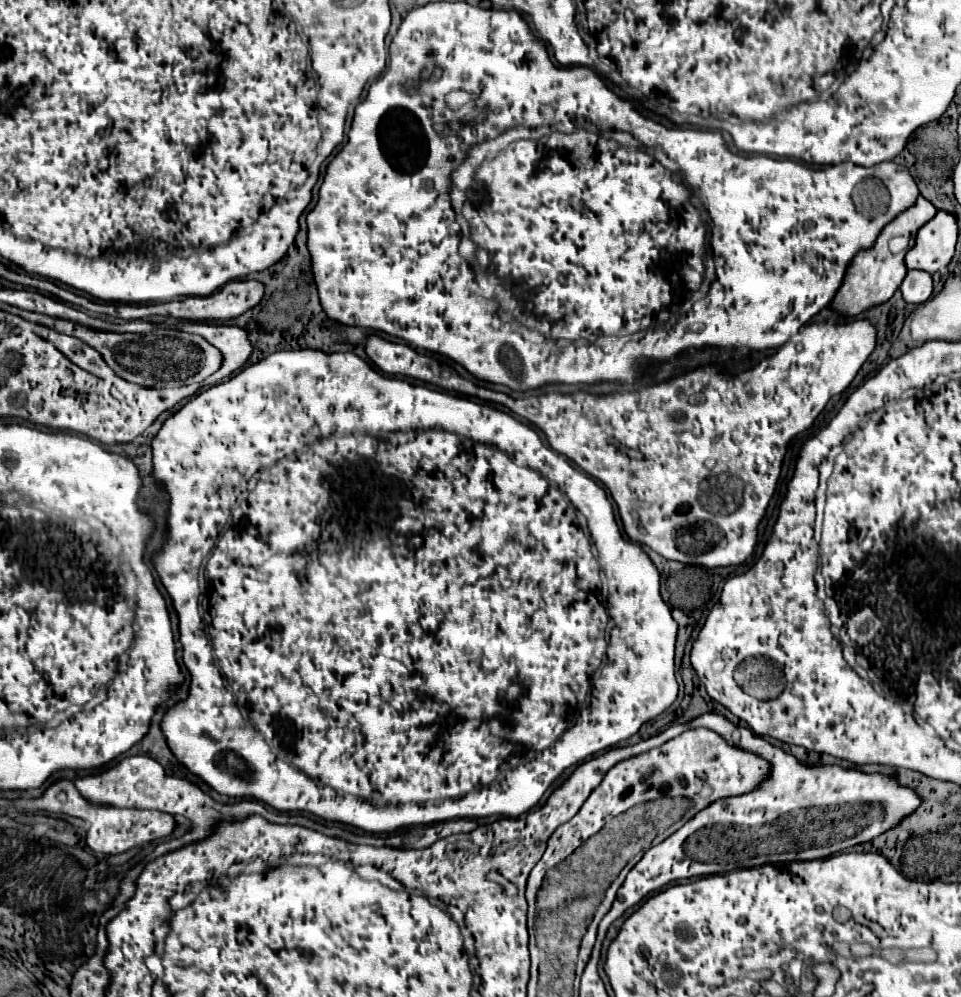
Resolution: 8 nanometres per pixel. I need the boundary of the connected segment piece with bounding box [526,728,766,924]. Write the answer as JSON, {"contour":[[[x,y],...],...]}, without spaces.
{"contour":[[[706,728],[688,730],[676,736],[674,740],[668,740],[664,746],[652,748],[646,754],[638,754],[634,758],[618,762],[610,770],[610,776],[606,774],[606,778],[602,780],[602,786],[598,786],[598,790],[594,790],[588,796],[580,812],[552,834],[544,856],[532,868],[528,876],[528,888],[526,888],[526,900],[530,906],[530,912],[528,912],[530,924],[536,912],[536,894],[538,894],[538,888],[542,888],[542,880],[546,878],[546,872],[550,868],[556,868],[560,862],[564,862],[580,844],[584,844],[594,832],[598,832],[598,828],[604,826],[604,820],[608,816],[612,818],[640,802],[656,800],[662,796],[670,796],[670,798],[684,796],[688,800],[694,800],[700,796],[700,808],[704,808],[706,804],[712,804],[718,798],[750,792],[750,788],[756,788],[758,782],[762,782],[764,768],[766,764],[762,762],[760,756],[728,746],[724,738],[720,738],[716,732]]]}

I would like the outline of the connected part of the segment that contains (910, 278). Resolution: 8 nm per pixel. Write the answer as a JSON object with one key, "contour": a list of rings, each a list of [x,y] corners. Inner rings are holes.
{"contour":[[[908,270],[900,292],[910,304],[924,304],[932,296],[932,276],[922,270]]]}

